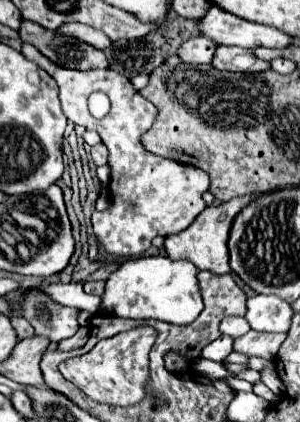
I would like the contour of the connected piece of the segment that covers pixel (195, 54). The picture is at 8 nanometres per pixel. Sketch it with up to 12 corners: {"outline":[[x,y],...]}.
{"outline":[[205,37],[181,43],[185,63],[211,63],[217,45]]}

